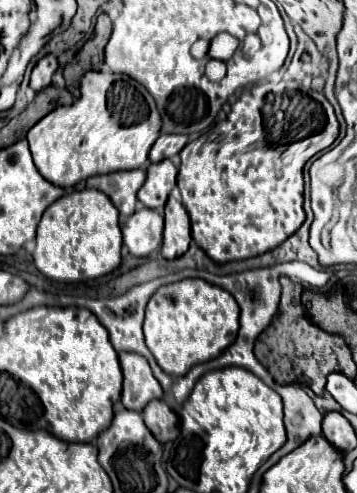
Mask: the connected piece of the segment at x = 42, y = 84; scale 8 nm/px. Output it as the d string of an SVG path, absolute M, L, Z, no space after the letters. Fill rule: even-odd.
M47 54L45 58L41 58L41 60L35 64L35 68L33 68L33 72L31 72L31 82L29 82L29 86L31 86L35 92L47 88L47 86L51 84L51 76L55 74L55 70L57 70L57 58L55 58L53 54Z

